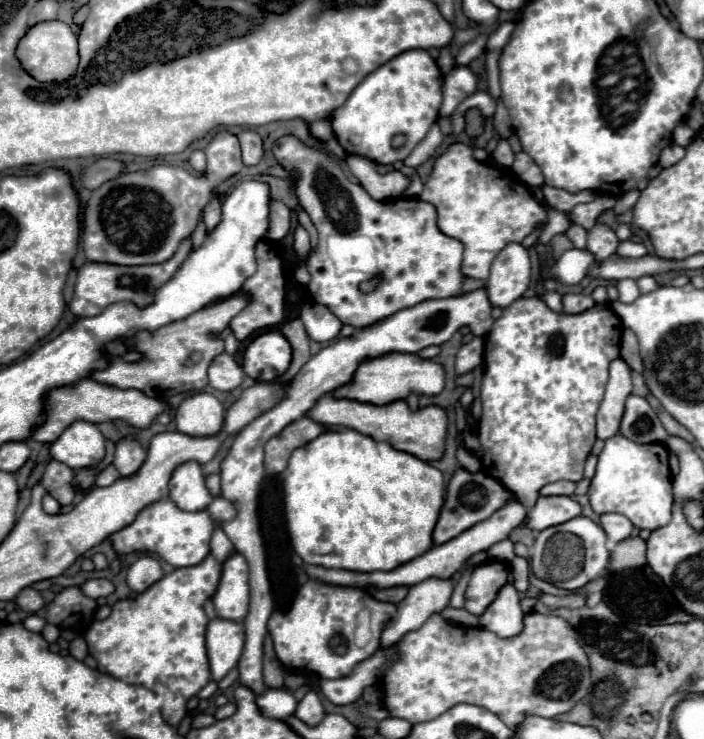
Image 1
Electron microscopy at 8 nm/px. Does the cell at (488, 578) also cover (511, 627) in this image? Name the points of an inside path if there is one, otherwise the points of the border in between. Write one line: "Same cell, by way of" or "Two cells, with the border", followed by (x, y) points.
Two cells, with the border (479, 616), (483, 615), (486, 612), (486, 609), (496, 600), (496, 597), (498, 596), (498, 593), (502, 590), (502, 587), (505, 587), (509, 583)

